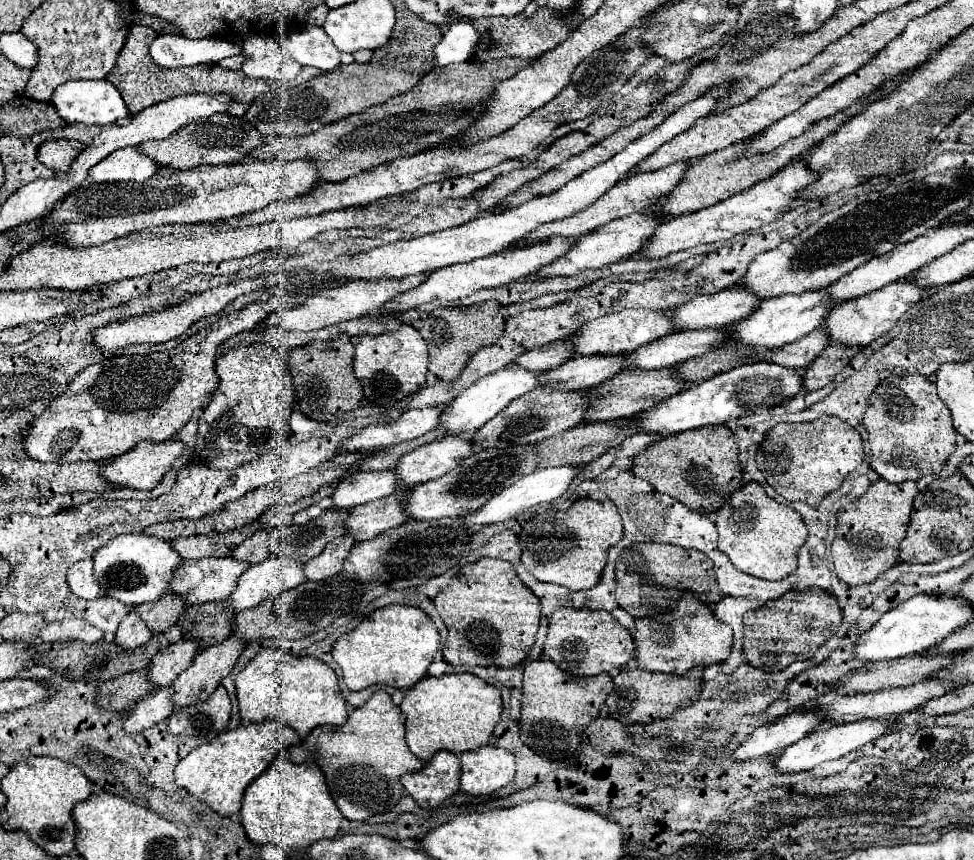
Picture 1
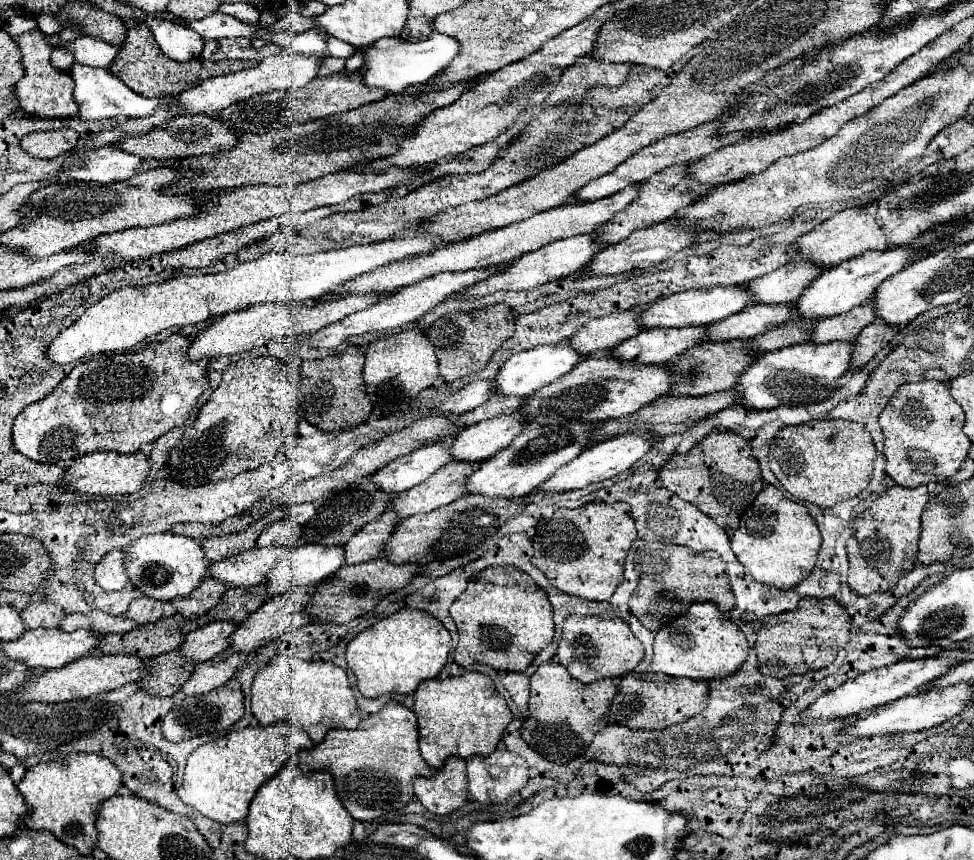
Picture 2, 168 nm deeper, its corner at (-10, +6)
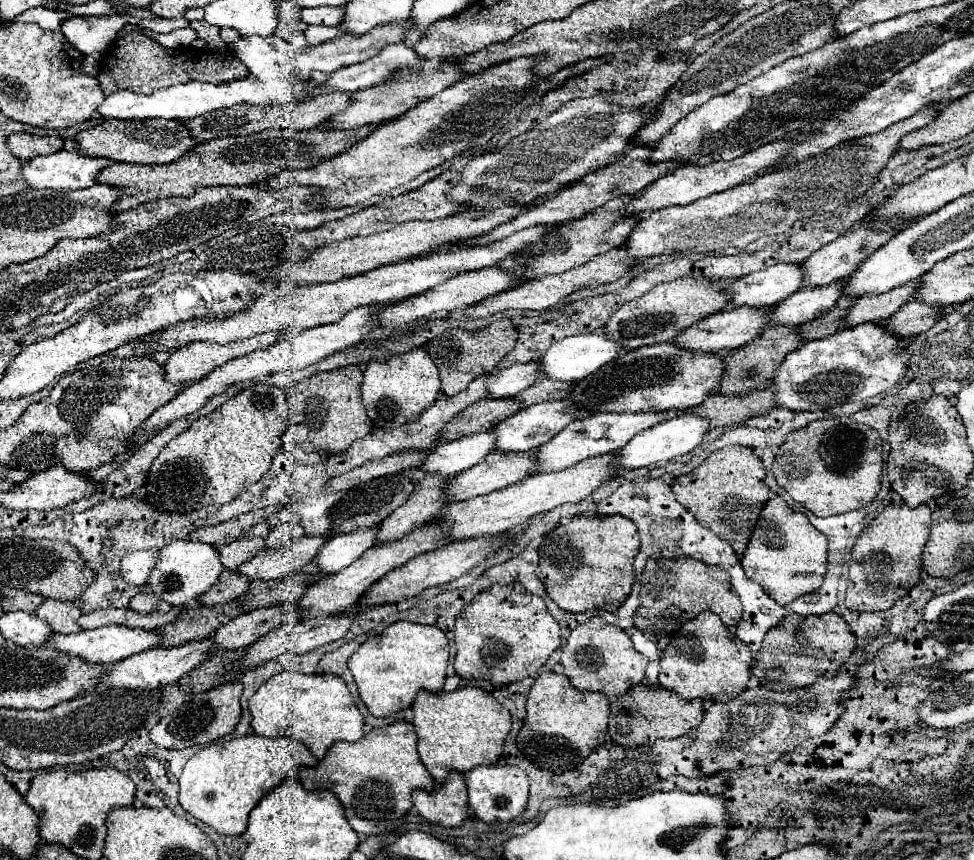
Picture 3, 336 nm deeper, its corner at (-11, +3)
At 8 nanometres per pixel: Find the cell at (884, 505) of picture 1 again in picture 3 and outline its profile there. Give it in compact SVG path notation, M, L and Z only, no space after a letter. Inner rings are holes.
M890 503L878 517L874 517L860 537L856 539L856 545L852 549L852 561L850 561L850 575L848 575L848 589L846 589L846 607L854 611L884 611L894 605L896 599L904 597L910 587L914 587L920 581L922 571L922 549L926 545L930 533L930 509L928 505L908 507L906 503L894 505Z

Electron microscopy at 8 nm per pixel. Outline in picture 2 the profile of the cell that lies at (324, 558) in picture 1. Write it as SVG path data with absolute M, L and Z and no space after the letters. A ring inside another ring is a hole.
M385 512L377 520L363 526L347 544L345 544L345 564L361 564L383 554L385 542L391 538L391 532L399 524L399 516L395 512Z

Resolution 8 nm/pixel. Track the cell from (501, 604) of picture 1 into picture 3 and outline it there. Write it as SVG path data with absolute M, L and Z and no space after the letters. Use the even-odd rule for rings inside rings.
M520 583L490 585L480 591L456 617L456 673L464 679L488 679L508 685L538 673L546 659L560 647L560 625L548 613L544 601L528 593Z

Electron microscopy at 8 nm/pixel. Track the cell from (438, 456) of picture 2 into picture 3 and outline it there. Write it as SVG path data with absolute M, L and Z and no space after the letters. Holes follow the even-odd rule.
M492 431L470 435L470 437L460 437L456 441L448 441L444 445L438 445L432 449L432 453L422 461L418 467L422 473L430 475L456 475L458 471L464 471L484 455L494 451L494 435Z

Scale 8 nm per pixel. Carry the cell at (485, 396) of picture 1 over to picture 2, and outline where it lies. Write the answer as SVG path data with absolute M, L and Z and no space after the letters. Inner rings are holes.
M567 342L547 344L547 346L539 346L539 348L533 348L533 350L519 352L515 356L511 356L507 360L507 364L503 364L503 368L497 372L497 394L503 394L503 396L529 396L535 390L539 390L539 388L555 382L563 374L567 374L571 368L575 368L585 358L587 358L585 354L577 352Z

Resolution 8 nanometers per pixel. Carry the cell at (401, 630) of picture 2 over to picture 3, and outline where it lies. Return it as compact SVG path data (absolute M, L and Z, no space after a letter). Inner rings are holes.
M396 621L384 629L382 635L364 641L348 659L348 669L358 685L360 699L376 717L386 717L394 711L412 705L420 689L442 691L448 665L448 639L432 625L416 625L410 621Z

